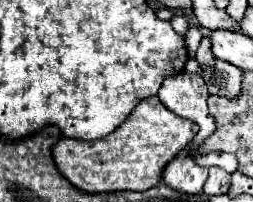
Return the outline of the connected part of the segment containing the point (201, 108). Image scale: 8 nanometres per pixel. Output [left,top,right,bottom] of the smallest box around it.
[158,72,214,150]

